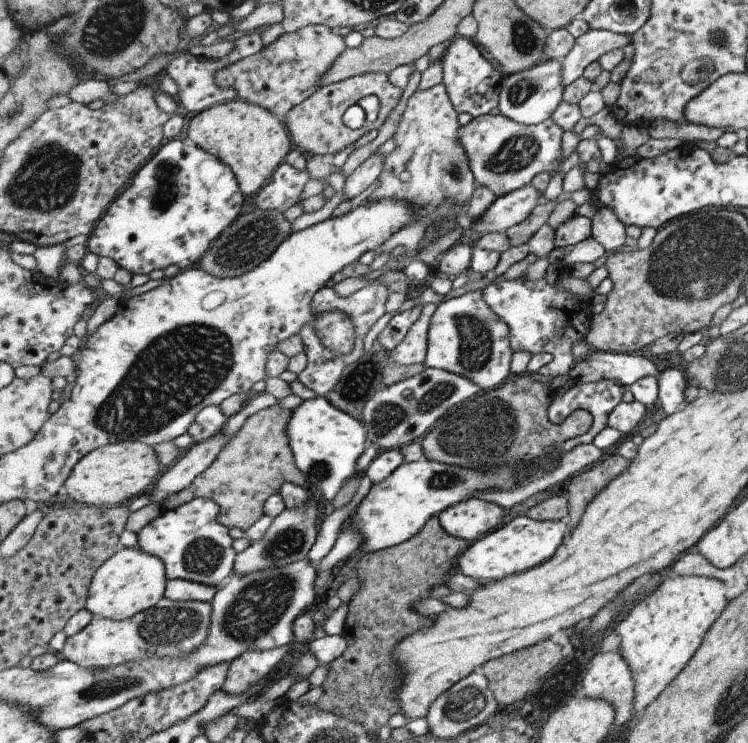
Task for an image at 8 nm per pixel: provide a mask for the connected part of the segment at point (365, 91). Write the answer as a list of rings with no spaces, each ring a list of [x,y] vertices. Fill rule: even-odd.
[[[385,73],[357,75],[317,89],[308,99],[293,108],[291,114],[286,118],[285,125],[290,133],[290,139],[295,144],[295,148],[330,158],[344,148],[348,148],[350,144],[353,144],[370,130],[381,128],[383,122],[389,116],[389,112],[397,106],[401,93],[400,88],[392,85]],[[371,95],[377,96],[381,101],[379,118],[372,123],[365,122],[358,129],[349,129],[343,122],[343,116],[345,116],[347,108],[353,106],[353,104],[358,104],[360,100]]]

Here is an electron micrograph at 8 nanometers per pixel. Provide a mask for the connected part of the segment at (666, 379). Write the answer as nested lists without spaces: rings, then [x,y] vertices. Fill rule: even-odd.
[[[667,367],[661,371],[658,378],[660,386],[659,401],[667,415],[672,415],[685,404],[684,390],[687,387],[686,380],[675,367]]]

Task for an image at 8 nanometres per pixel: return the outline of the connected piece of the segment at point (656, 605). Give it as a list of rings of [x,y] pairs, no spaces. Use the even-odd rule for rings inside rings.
[[[664,576],[663,582],[635,603],[612,629],[619,634],[621,654],[631,664],[636,678],[636,712],[647,710],[659,694],[674,682],[703,640],[703,635],[727,606],[724,584],[715,577]]]

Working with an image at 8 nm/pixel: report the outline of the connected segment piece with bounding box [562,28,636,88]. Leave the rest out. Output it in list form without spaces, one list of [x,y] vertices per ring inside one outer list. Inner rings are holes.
[[[592,28],[588,33],[576,38],[573,50],[563,60],[564,85],[567,88],[572,82],[583,77],[585,69],[605,53],[625,48],[629,44],[636,44],[636,34],[619,34],[607,29]]]

